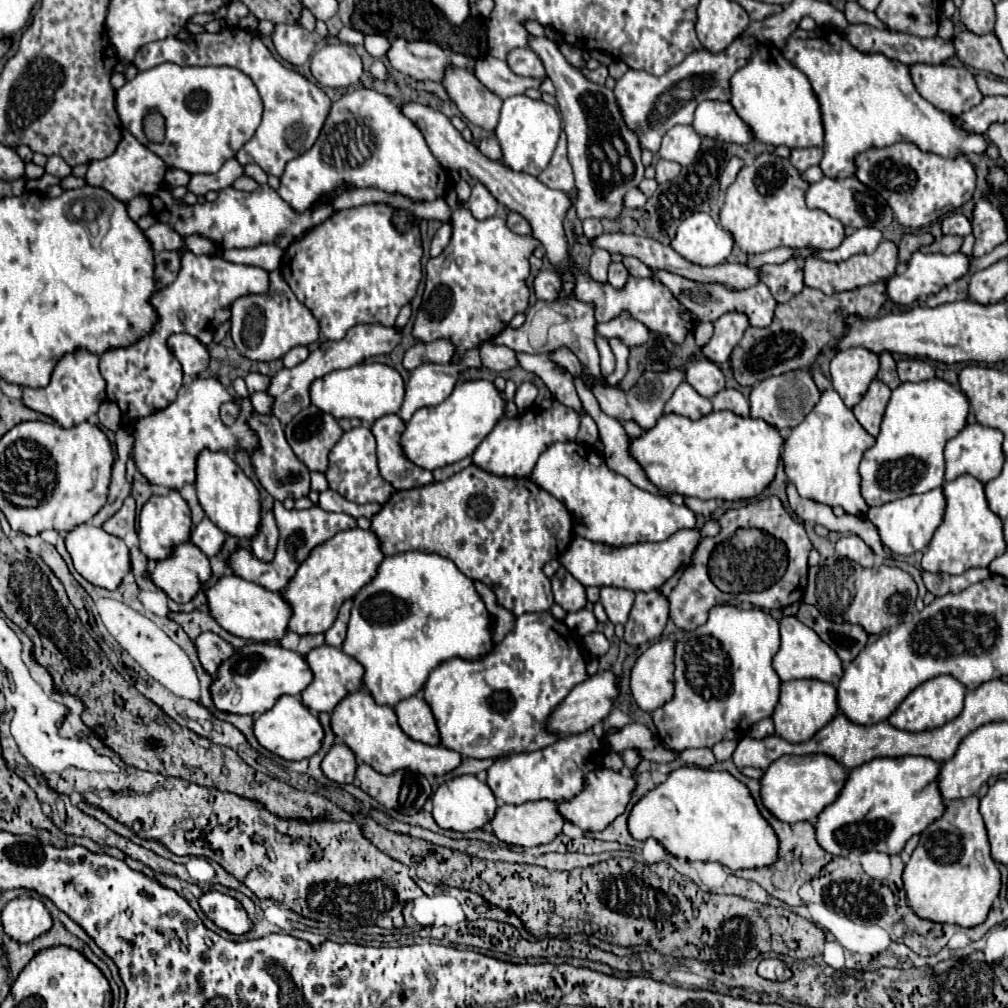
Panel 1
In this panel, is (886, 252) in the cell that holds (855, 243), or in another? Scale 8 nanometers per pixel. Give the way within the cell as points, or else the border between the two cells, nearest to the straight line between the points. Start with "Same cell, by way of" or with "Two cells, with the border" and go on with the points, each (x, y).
Two cells, with the border (813, 255), (820, 260), (827, 260), (828, 262), (843, 262), (856, 254), (875, 252), (883, 239)

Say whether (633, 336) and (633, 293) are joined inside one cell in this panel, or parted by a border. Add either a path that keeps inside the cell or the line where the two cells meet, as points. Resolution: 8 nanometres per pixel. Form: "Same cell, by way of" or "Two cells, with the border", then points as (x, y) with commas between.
Two cells, with the border (597, 323), (610, 322), (618, 314), (628, 310), (650, 332)

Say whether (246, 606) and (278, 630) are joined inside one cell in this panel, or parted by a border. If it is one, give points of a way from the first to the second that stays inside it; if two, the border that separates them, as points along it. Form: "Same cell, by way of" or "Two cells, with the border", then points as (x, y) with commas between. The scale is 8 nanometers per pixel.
Same cell, by way of (277, 617)

